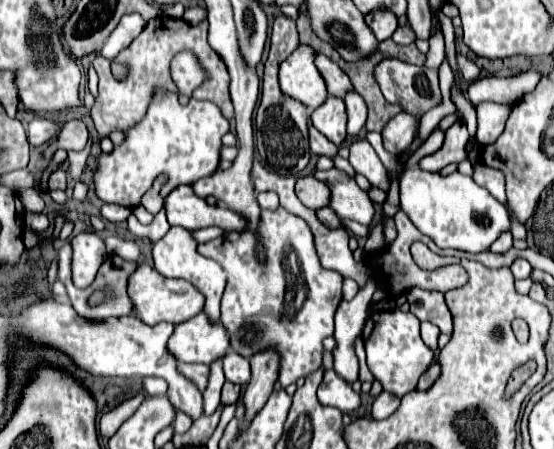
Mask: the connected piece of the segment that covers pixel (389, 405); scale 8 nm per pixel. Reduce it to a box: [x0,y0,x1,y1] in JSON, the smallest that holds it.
[372,392,400,420]

